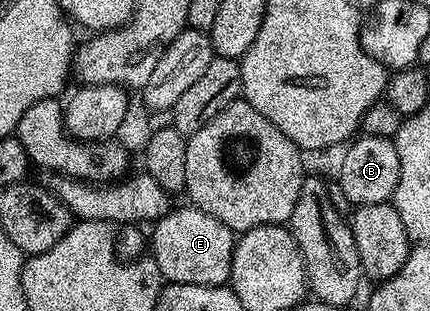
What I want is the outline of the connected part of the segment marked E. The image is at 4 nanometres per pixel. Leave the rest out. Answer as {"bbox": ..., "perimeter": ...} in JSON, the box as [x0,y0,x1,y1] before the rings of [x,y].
{"bbox":[149,204,236,285],"perimeter":[[[190,204],[178,206],[168,210],[167,215],[154,223],[149,230],[149,254],[157,264],[160,278],[168,283],[176,282],[177,284],[224,285],[231,276],[236,235],[225,224],[221,224],[221,220],[201,212],[197,207]]]}

